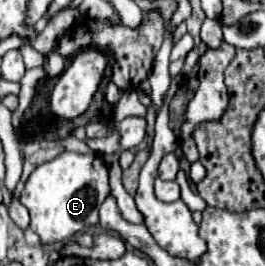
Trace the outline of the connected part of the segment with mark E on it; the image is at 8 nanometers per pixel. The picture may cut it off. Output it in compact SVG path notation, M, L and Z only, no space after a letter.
M64 150L55 159L41 163L27 179L19 201L29 209L31 231L41 237L41 243L69 241L77 231L99 221L99 205L109 195L109 173L101 155L89 151Z

